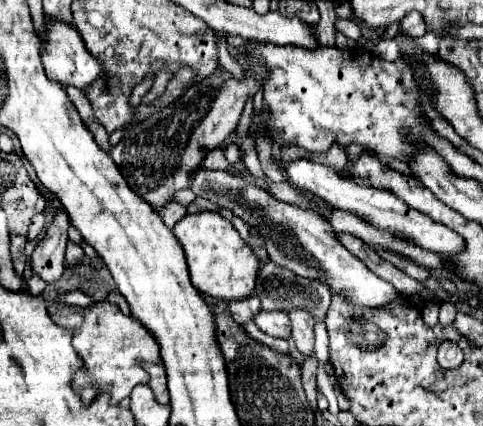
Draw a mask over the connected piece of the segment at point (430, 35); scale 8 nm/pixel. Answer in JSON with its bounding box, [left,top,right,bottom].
[406,32,440,54]

